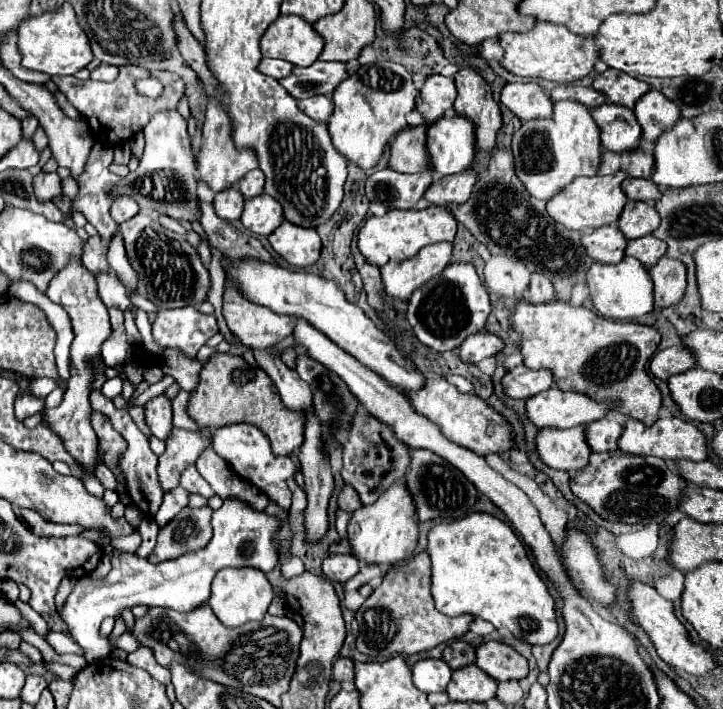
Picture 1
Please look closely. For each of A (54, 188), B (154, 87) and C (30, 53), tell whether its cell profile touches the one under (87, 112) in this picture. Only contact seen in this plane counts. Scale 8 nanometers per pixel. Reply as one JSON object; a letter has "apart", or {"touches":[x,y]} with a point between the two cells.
{"A":"apart","B":{"touches":[146,94]},"C":{"touches":[62,74]}}

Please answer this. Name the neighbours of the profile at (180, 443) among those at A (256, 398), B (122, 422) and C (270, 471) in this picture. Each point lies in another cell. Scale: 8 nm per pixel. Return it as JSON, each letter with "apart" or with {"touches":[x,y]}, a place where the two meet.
{"A":{"touches":[206,427]},"B":{"touches":[158,476]},"C":{"touches":[212,439]}}

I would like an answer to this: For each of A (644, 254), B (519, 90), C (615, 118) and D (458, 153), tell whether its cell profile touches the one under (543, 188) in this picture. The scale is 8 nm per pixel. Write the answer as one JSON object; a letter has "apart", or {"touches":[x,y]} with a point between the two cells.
{"A":"apart","B":{"touches":[545,117]},"C":{"touches":[599,129]},"D":"apart"}

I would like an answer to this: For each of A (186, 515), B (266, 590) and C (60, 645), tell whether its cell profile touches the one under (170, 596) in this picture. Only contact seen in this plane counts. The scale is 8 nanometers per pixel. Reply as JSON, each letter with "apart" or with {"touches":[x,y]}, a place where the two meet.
{"A":{"touches":[191,551]},"B":{"touches":[236,567]},"C":{"touches":[77,643]}}

